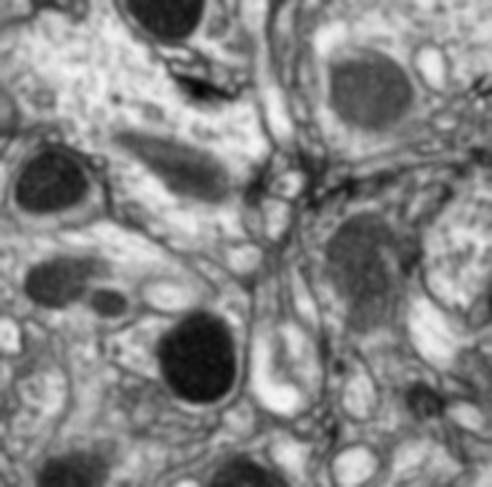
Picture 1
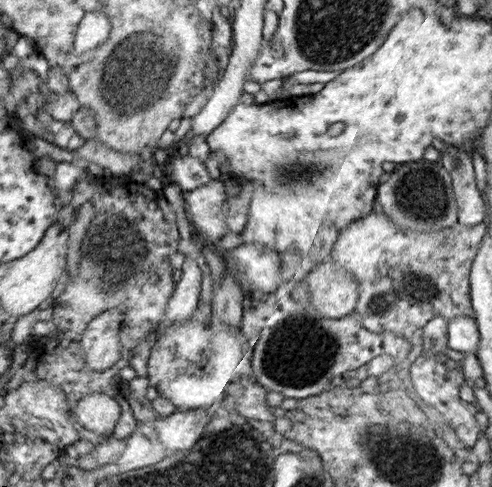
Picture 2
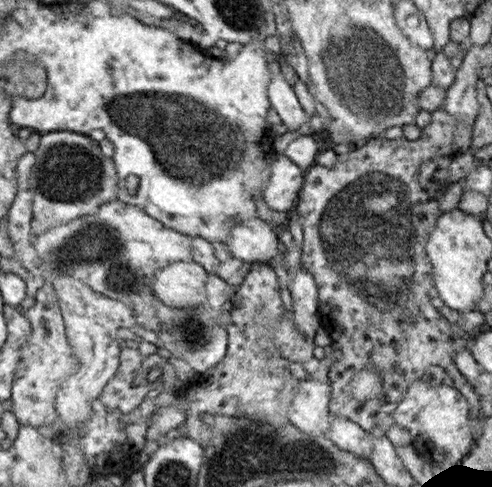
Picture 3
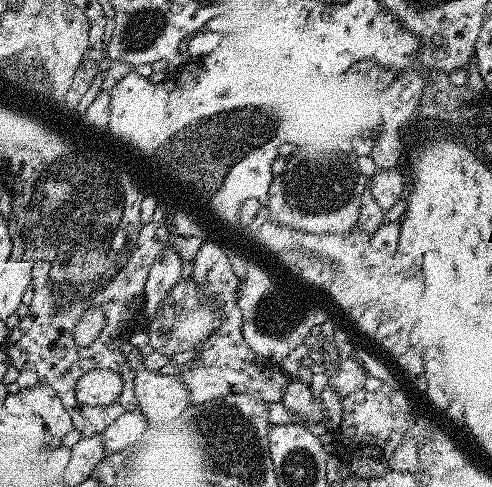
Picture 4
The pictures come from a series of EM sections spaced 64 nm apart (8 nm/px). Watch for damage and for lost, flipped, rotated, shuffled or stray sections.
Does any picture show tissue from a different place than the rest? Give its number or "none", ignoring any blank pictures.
none

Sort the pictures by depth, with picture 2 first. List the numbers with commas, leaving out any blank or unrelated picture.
2, 1, 4, 3

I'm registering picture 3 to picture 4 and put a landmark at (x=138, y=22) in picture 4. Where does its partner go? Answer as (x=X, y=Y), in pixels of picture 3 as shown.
(x=240, y=1)

